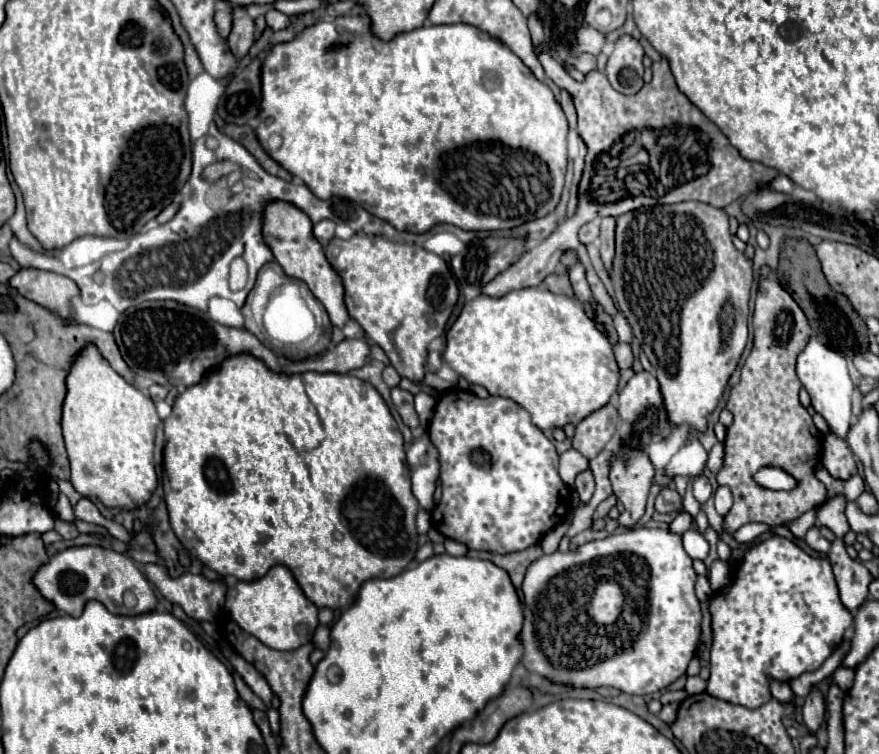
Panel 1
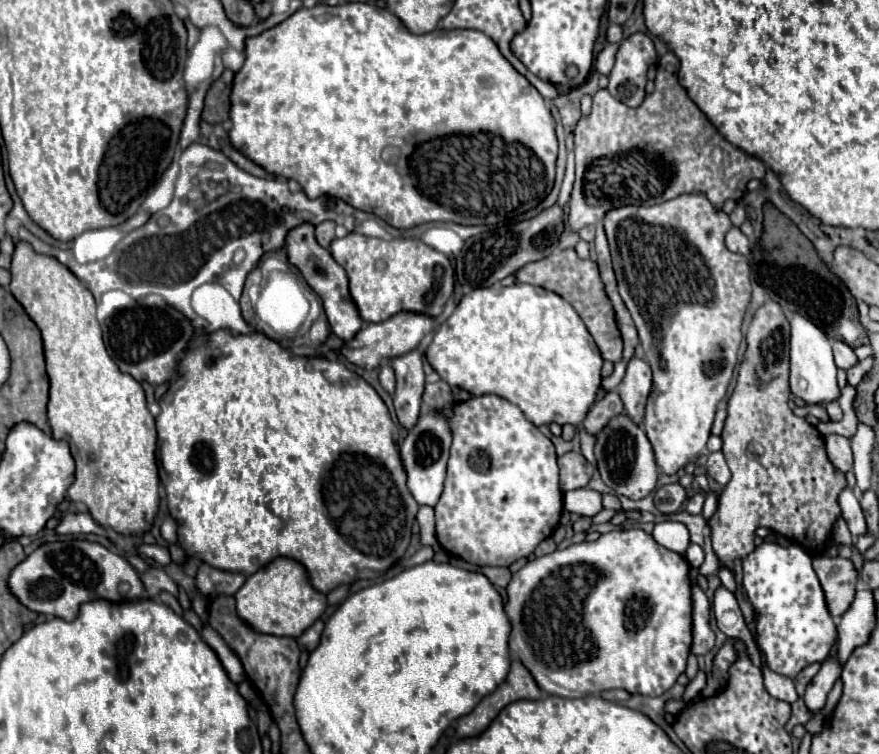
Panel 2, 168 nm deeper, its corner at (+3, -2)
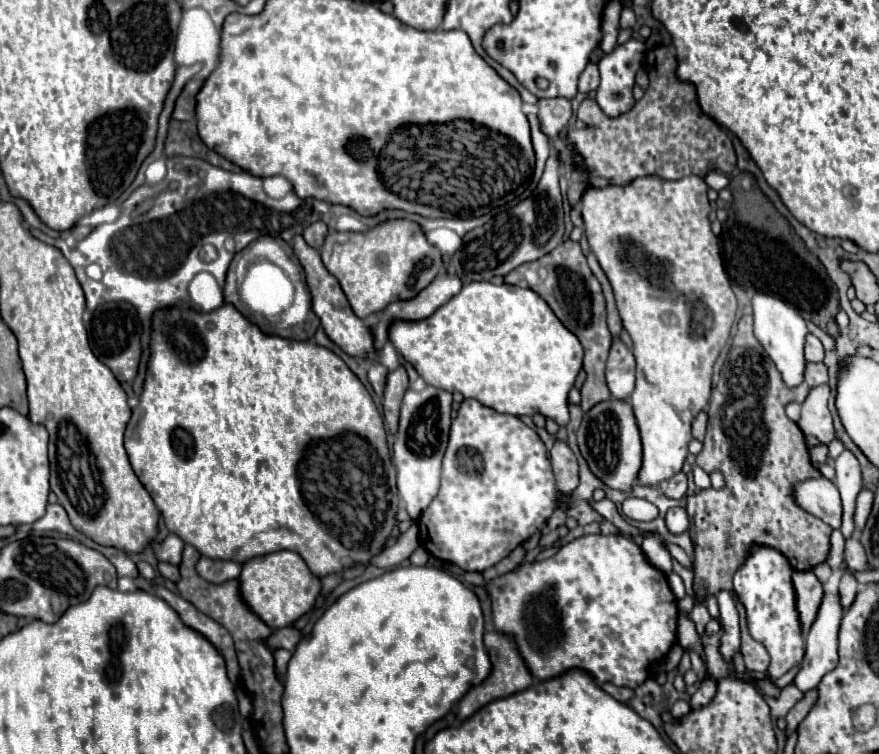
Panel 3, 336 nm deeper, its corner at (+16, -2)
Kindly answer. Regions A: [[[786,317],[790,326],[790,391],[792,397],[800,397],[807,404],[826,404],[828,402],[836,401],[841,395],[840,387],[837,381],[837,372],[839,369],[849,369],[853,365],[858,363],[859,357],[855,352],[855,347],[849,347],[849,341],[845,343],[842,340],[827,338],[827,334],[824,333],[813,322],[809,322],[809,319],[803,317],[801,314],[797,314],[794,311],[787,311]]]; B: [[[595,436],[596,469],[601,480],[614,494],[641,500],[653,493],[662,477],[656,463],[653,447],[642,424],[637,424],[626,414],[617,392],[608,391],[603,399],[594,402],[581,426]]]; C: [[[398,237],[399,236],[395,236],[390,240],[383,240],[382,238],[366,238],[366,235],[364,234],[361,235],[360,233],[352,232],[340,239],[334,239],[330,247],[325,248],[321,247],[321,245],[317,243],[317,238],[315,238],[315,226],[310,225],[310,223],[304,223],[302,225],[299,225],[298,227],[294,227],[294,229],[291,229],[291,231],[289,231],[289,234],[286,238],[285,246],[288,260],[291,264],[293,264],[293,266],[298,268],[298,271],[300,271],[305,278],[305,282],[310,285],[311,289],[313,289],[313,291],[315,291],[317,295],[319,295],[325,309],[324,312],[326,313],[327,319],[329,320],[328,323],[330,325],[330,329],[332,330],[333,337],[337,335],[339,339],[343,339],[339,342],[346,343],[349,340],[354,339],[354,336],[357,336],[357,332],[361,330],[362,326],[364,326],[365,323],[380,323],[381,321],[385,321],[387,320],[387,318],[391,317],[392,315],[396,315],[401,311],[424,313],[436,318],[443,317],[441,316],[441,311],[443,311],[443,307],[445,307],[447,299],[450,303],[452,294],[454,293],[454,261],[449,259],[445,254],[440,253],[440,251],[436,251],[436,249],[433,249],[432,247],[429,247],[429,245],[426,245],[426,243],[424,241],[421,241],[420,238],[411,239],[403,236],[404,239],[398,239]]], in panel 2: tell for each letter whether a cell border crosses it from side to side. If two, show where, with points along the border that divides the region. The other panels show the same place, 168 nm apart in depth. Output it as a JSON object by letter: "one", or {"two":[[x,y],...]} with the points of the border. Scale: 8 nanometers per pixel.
{"A":{"two":[[830,340],[832,358],[838,367]]},"B":{"two":[[624,412],[615,414],[594,435]]},"C":{"two":[[329,248],[332,258],[346,273],[350,296],[356,304],[360,317],[365,322]]}}

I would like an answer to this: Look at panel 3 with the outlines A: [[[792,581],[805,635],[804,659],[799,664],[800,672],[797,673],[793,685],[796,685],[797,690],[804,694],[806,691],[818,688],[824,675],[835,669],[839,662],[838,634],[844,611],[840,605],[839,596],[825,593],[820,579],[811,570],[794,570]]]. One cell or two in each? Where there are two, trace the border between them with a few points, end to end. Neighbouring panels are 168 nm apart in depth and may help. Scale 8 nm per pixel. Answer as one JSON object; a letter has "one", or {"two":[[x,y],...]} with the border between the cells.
{"A":{"two":[[825,593],[819,604],[817,614],[805,636]]}}

